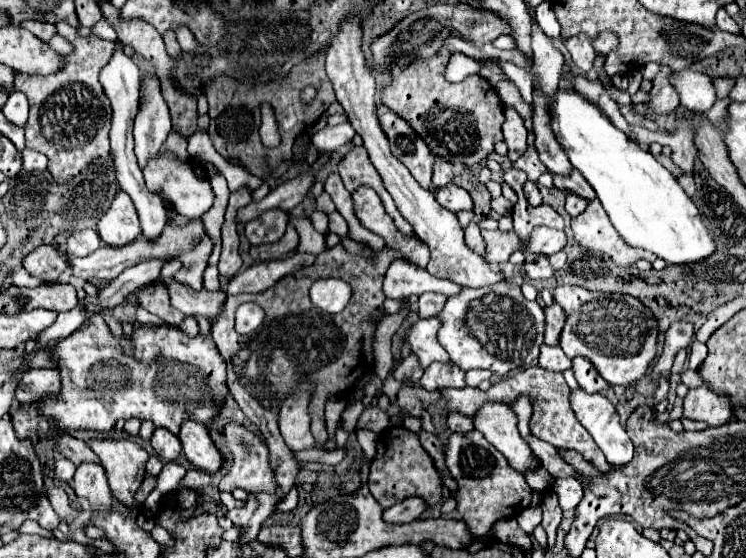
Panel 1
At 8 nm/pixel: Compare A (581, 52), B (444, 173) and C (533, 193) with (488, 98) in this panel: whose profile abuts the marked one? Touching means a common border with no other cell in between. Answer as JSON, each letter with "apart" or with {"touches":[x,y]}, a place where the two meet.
{"A":"apart","B":{"touches":[444,157]},"C":"apart"}

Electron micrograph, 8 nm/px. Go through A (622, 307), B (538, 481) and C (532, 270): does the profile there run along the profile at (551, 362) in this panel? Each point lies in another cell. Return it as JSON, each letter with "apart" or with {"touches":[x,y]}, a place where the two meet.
{"A":{"touches":[564,353]},"B":"apart","C":"apart"}

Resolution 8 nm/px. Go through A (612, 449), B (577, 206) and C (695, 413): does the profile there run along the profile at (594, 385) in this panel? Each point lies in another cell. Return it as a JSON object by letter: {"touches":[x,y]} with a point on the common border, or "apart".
{"A":{"touches":[589,392]},"B":"apart","C":"apart"}

